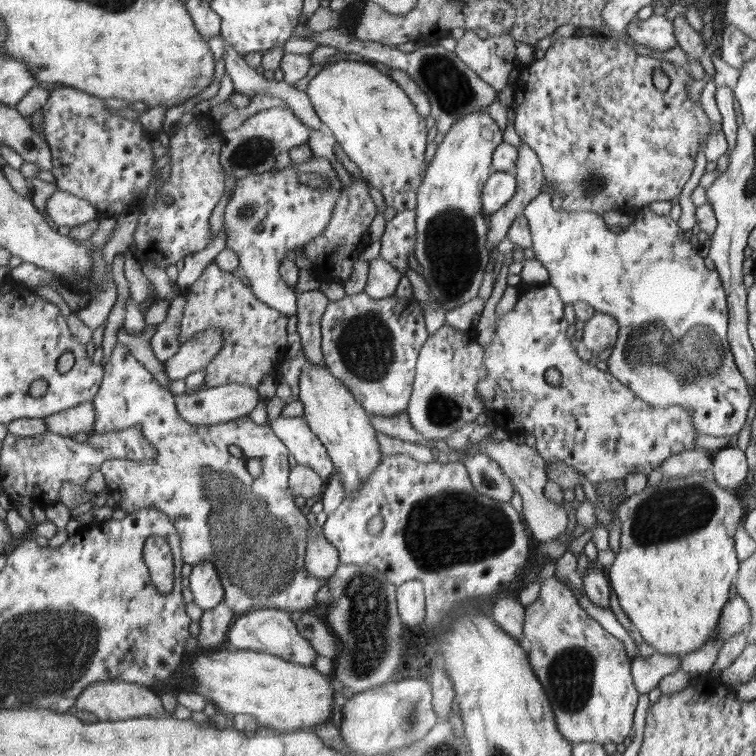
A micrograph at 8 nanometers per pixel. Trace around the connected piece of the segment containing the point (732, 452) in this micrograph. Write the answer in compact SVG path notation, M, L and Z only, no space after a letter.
M724 446L712 453L712 469L720 487L738 490L748 478L746 453L738 447Z

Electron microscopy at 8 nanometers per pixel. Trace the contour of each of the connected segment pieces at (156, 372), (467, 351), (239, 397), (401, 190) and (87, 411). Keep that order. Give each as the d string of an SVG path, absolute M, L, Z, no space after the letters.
M148 324L142 332L140 332L140 335L131 335L122 326L118 329L117 340L120 340L122 344L126 344L132 356L150 371L150 374L152 374L162 386L168 389L171 380L165 374L165 364L155 358L151 347L151 338L156 333L156 329L157 325Z
M446 323L424 342L424 346L418 354L416 380L414 380L414 390L411 392L410 406L407 406L410 422L424 438L447 438L464 424L476 420L481 412L487 412L484 402L476 390L478 379L483 379L487 373L483 366L483 350L483 346L477 342L475 329L461 331Z
M230 383L222 386L206 387L204 389L197 388L193 394L182 393L180 394L180 397L176 399L176 402L179 414L186 422L194 423L194 426L212 426L234 420L241 416L249 415L250 412L256 408L258 402L262 400L267 402L268 399L263 399L262 396L260 396L258 387L252 388L250 386Z
M351 58L331 62L307 85L307 95L310 102L320 118L336 137L338 144L346 156L360 168L360 174L382 194L385 204L394 208L397 212L405 212L417 208L418 186L422 185L427 171L426 158L426 122L424 117L418 114L417 107L412 99L402 90L398 83L388 75L384 75L380 70L369 63L360 64L360 59Z
M82 402L73 409L64 410L61 413L54 413L49 417L44 417L48 432L56 434L64 434L64 436L73 436L78 432L92 432L96 412L94 410L94 402Z

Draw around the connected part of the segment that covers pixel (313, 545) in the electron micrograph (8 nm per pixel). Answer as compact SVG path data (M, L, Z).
M320 531L318 537L314 537L314 539L310 537L309 550L306 553L306 569L310 570L310 574L329 580L337 572L339 564L338 549L334 543L326 539L323 531Z

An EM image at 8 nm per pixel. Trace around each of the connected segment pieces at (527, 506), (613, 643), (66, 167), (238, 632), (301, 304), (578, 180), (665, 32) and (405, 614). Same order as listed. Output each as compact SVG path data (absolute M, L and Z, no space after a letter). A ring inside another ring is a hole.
M480 439L471 446L480 453L488 454L490 458L496 460L501 465L501 469L513 481L513 485L517 487L520 496L522 496L523 510L522 517L525 518L526 526L530 528L530 534L539 543L556 541L560 534L564 534L564 530L568 528L568 512L562 508L562 505L549 500L544 494L546 481L548 481L547 472L545 470L544 458L538 454L536 446L530 447L526 443L518 444L516 442L495 442L492 440Z
M555 555L547 559L534 583L540 583L538 598L532 604L525 606L524 638L527 638L527 654L534 674L545 687L549 702L556 715L557 730L570 742L622 743L622 740L632 730L632 716L638 704L638 688L634 686L633 664L620 646L620 640L606 634L602 626L578 604L578 600L570 588L564 585L556 576Z
M61 86L59 88L52 88L48 90L50 93L50 98L48 98L48 102L43 106L43 114L44 114L44 132L45 132L45 140L49 143L50 150L52 151L53 158L53 168L50 170L54 178L56 179L56 186L58 189L68 192L73 195L77 195L78 198L86 199L89 203L92 203L95 207L97 207L97 216L98 218L108 218L110 215L121 215L126 214L131 211L132 208L135 207L136 202L139 200L139 193L141 191L148 190L148 186L150 184L150 180L153 177L152 168L156 162L153 155L153 147L152 143L148 140L152 138L150 134L146 134L144 130L144 126L138 120L137 116L134 116L130 112L124 112L123 116L112 113L114 110L110 110L105 105L104 99L92 96L90 94L86 94L86 92L82 92L76 88Z
M253 610L238 617L230 627L229 644L234 649L246 649L259 653L276 655L299 665L313 666L317 650L310 645L306 637L302 637L300 630L296 630L294 622L290 620L290 613L282 610Z
M319 290L297 294L297 331L301 338L301 348L310 364L325 366L321 352L321 320L325 316L330 300Z
M577 34L571 37L558 37L556 41L550 45L544 58L536 59L529 66L520 68L520 78L518 78L518 91L515 92L512 108L514 111L514 122L516 132L521 138L521 142L528 144L542 166L545 176L545 182L548 182L550 189L558 191L564 195L561 208L567 211L588 211L602 215L605 211L620 210L620 206L624 206L624 211L629 211L632 208L646 209L650 202L658 202L658 200L672 200L672 198L679 196L683 191L685 184L694 170L694 159L700 152L702 142L711 133L710 118L706 115L700 101L691 100L688 97L688 82L690 82L689 69L676 65L667 59L661 60L652 58L648 55L640 55L634 47L627 45L622 40L617 40L608 36L580 35ZM655 69L664 71L669 79L670 85L666 91L656 89L652 82L653 71Z
M652 15L648 20L632 20L626 29L636 44L654 50L667 51L678 45L674 36L674 25L662 15Z
M406 581L397 586L398 614L402 622L416 626L424 622L427 612L427 599L422 581Z

